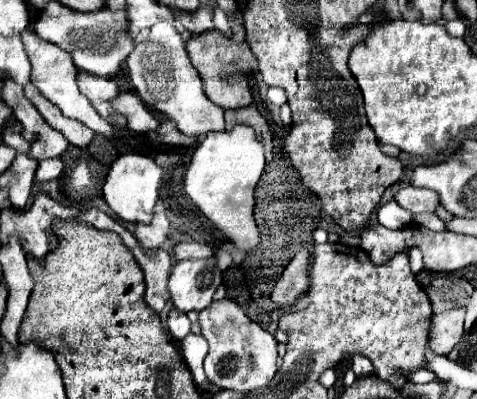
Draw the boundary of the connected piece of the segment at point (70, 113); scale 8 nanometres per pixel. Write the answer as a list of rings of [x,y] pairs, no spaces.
[[[26,30],[24,36],[22,36],[22,42],[24,42],[24,48],[26,48],[26,54],[32,62],[32,84],[42,92],[44,98],[48,98],[54,106],[58,106],[62,110],[64,116],[68,118],[74,118],[82,124],[86,124],[92,132],[104,136],[104,138],[116,138],[114,134],[114,126],[108,124],[106,120],[100,118],[100,114],[92,108],[92,104],[88,102],[86,96],[80,94],[80,88],[78,88],[78,82],[76,82],[76,76],[78,76],[78,68],[72,60],[72,56],[68,52],[64,52],[60,46],[48,42],[48,40],[42,40],[40,36],[36,36],[36,32],[32,30]]]

